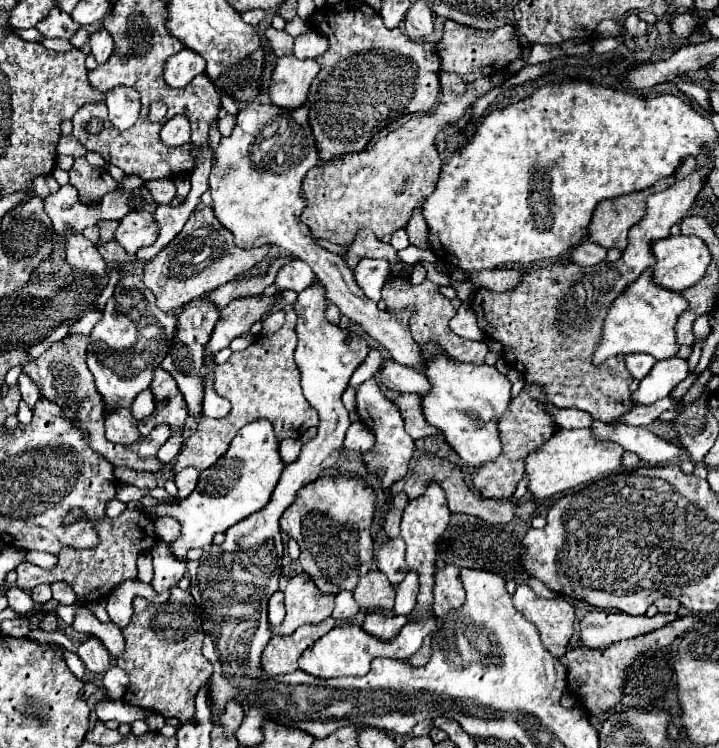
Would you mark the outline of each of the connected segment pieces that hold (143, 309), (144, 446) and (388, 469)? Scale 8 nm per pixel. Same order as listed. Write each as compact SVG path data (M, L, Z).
M122 274L120 282L116 284L116 290L112 298L106 302L102 318L90 332L90 352L86 358L88 370L94 374L96 388L104 398L106 410L112 412L114 408L130 408L132 400L150 386L152 382L152 372L160 366L160 358L168 352L168 346L172 342L172 334L176 332L176 316L174 314L164 314L162 310L156 308L154 294L150 288L144 286L142 278L138 274Z
M160 424L160 426L156 426L148 436L144 436L142 438L142 442L138 444L138 454L140 456L144 456L144 458L148 458L148 456L154 456L158 450L160 450L160 446L170 438L170 426L168 424Z
M376 376L358 386L358 390L356 390L356 412L360 416L360 422L374 434L374 446L362 454L362 462L368 466L368 472L372 476L380 478L380 488L384 490L386 498L390 498L392 486L398 480L402 480L408 472L408 464L410 464L410 458L414 454L414 440L404 430L404 422L400 418L400 412L396 410L396 404L382 394L382 390L376 382Z

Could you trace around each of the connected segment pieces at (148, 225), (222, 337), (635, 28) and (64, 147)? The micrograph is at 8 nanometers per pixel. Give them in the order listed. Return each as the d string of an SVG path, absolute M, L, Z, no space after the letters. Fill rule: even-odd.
M132 210L122 220L114 234L114 240L128 250L128 254L136 254L144 246L152 246L158 238L158 226L152 212Z
M252 296L252 298L240 298L232 300L222 312L214 326L214 332L210 336L210 342L204 352L204 360L208 356L214 356L222 348L228 348L230 342L250 330L250 326L256 320L262 320L262 316L272 308L274 300L268 296Z
M630 14L624 24L626 24L626 32L630 32L632 36L640 36L646 30L646 22L640 20L636 14Z
M60 136L60 140L58 140L58 148L56 148L56 152L58 154L66 154L66 156L72 156L72 158L80 158L80 156L84 156L86 154L86 148L80 144L80 142L76 142L76 138L72 138L72 136Z

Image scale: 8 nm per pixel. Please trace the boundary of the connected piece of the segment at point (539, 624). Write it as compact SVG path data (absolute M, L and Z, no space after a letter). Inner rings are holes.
M518 584L512 596L512 604L526 620L530 620L540 630L542 644L550 650L550 654L562 658L574 634L572 604L562 598L556 600L538 598L526 584Z

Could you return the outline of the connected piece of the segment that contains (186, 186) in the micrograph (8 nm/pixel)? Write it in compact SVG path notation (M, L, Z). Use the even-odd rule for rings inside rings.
M180 174L180 176L176 176L174 178L174 184L176 184L176 200L186 200L186 196L188 196L188 192L190 192L190 176L188 174Z

